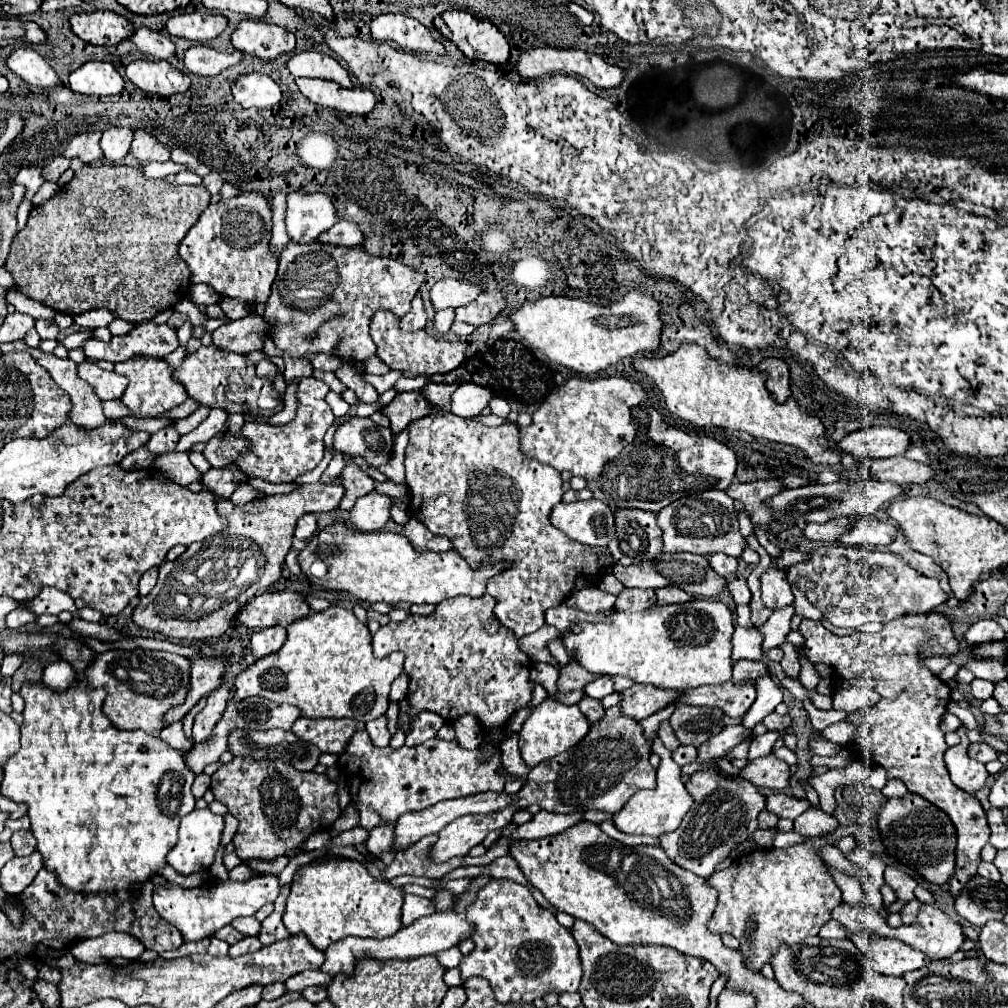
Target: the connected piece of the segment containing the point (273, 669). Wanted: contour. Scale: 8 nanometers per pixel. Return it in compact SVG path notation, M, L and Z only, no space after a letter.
M329 607L321 613L311 613L287 627L283 647L241 671L235 679L235 695L227 703L223 719L213 731L213 739L205 745L195 745L189 753L187 767L201 773L205 765L219 761L227 751L227 735L235 729L235 701L245 697L265 697L275 703L299 707L303 717L349 717L361 723L373 721L387 711L391 683L403 673L403 653L391 653L383 659L373 657L371 633L365 623L359 623L353 611Z

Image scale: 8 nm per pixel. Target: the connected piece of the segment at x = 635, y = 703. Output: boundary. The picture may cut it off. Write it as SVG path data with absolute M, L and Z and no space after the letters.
M635 683L633 687L619 691L619 707L623 711L623 715L627 715L629 719L641 721L649 715L653 715L655 711L663 709L665 705L673 703L679 693L677 691L669 691L669 689L659 689L653 685L639 685Z

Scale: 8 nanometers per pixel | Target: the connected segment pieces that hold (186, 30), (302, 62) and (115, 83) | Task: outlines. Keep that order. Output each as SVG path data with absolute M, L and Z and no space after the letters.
M183 13L175 15L167 21L169 35L183 37L197 43L207 43L221 35L227 29L227 17L223 15L199 15L199 13Z
M305 51L305 53L295 53L289 61L287 61L287 69L291 71L293 77L315 77L315 79L327 79L327 81L335 81L341 87L353 89L353 83L347 75L347 69L341 67L341 63L329 55L323 53L313 53L313 51Z
M91 61L69 75L69 85L83 95L117 95L123 89L123 79L113 63Z

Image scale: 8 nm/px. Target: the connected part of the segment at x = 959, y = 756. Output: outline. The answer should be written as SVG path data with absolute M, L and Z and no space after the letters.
M961 725L956 732L961 736L961 745L947 749L945 765L947 765L949 773L951 773L951 781L959 789L963 789L967 793L975 793L985 785L989 773L987 773L983 763L971 759L967 755L967 746L970 744L967 737L968 729Z

